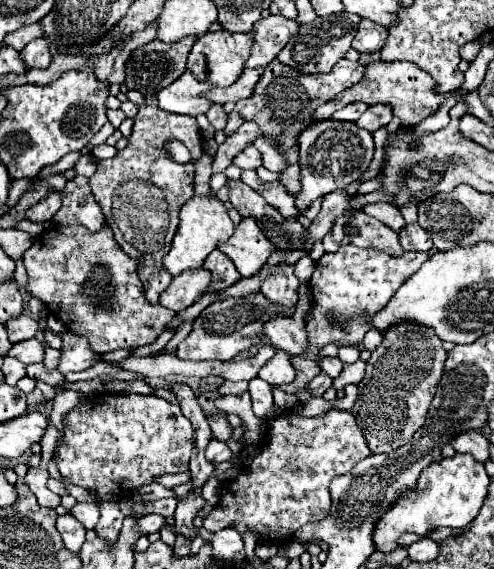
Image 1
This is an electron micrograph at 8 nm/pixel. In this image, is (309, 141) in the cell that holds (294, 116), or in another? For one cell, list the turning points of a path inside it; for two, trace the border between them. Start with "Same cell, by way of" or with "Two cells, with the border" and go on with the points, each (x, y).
Two cells, with the border (294, 198), (299, 196), (302, 189), (298, 136), (301, 136), (303, 131), (310, 129), (319, 121)

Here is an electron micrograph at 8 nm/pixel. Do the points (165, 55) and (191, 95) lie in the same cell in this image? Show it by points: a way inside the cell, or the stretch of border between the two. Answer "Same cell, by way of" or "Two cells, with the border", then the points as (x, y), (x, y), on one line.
Two cells, with the border (156, 96), (156, 94), (159, 91), (161, 91), (161, 89), (164, 89), (165, 87), (172, 85), (186, 70)

